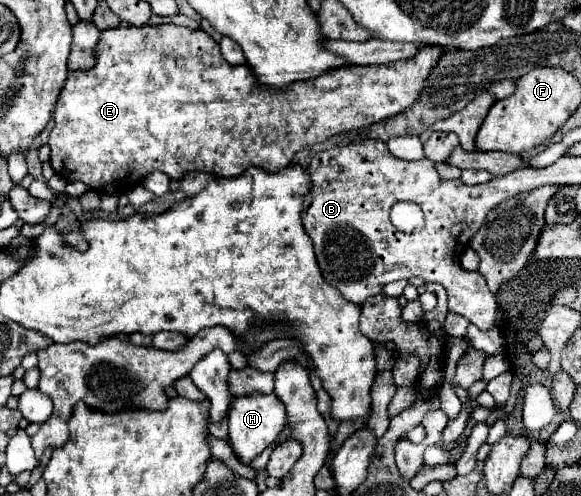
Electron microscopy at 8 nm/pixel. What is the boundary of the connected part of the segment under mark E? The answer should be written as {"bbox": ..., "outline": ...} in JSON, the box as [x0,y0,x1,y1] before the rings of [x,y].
{"bbox":[49,25,443,195],"outline":[[[119,25],[117,29],[107,29],[101,33],[101,41],[97,47],[97,65],[89,71],[75,71],[69,73],[67,83],[63,87],[63,95],[59,95],[57,107],[55,107],[55,129],[49,135],[49,147],[51,147],[51,167],[55,169],[55,173],[65,179],[65,181],[83,181],[85,185],[89,185],[93,191],[99,193],[117,193],[121,195],[123,191],[129,191],[129,185],[137,185],[141,183],[149,173],[153,171],[163,171],[165,175],[169,175],[169,179],[181,179],[183,175],[191,173],[191,171],[203,171],[203,173],[213,173],[217,177],[235,177],[241,175],[243,171],[247,171],[249,167],[259,167],[265,169],[269,173],[279,173],[281,169],[285,169],[293,157],[303,151],[305,147],[317,145],[327,141],[329,137],[337,135],[337,133],[345,133],[345,131],[355,131],[361,127],[369,127],[377,121],[383,121],[391,115],[397,115],[401,111],[405,111],[407,107],[411,107],[417,99],[419,93],[423,89],[425,79],[429,77],[431,69],[435,67],[435,63],[439,61],[439,57],[443,55],[441,47],[429,45],[423,47],[413,59],[405,59],[405,61],[395,61],[391,65],[371,65],[371,67],[341,67],[335,69],[331,73],[325,73],[317,79],[311,81],[311,87],[307,91],[289,91],[287,87],[267,87],[261,85],[251,69],[247,69],[247,65],[231,65],[223,59],[219,45],[205,33],[205,31],[193,31],[187,27],[177,27],[177,25],[159,25],[159,27],[123,27]]]}

